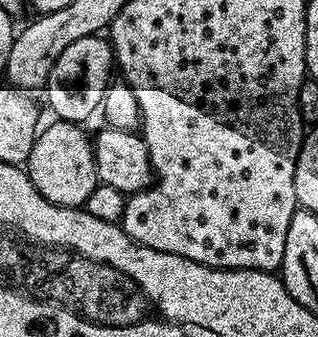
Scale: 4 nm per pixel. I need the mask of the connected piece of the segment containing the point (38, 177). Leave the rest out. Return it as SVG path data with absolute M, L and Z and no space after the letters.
M54 119L50 128L42 127L29 155L27 171L35 190L47 202L64 208L80 208L98 184L97 167L93 157L93 140L82 125Z

